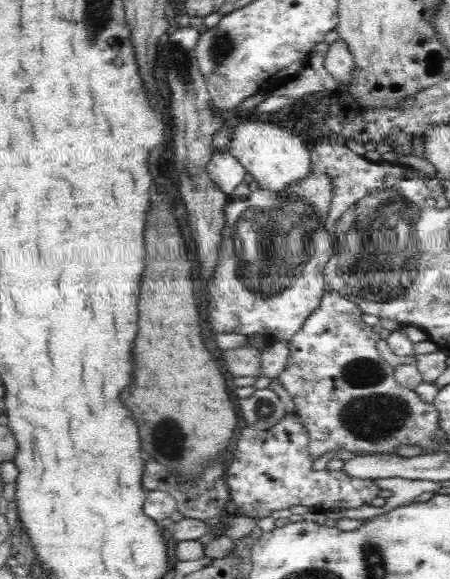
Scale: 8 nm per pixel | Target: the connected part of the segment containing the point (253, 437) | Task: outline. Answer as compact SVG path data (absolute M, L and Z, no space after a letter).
M286 411L285 416L269 430L260 430L256 426L245 426L237 435L237 450L228 465L227 486L230 499L245 512L247 517L253 519L265 518L275 510L285 510L291 506L307 506L313 511L331 512L335 508L361 508L371 506L371 502L381 494L381 485L377 485L375 479L362 479L351 477L343 470L330 471L325 468L322 471L313 470L313 463L309 451L308 431L303 427L301 418L293 411Z

